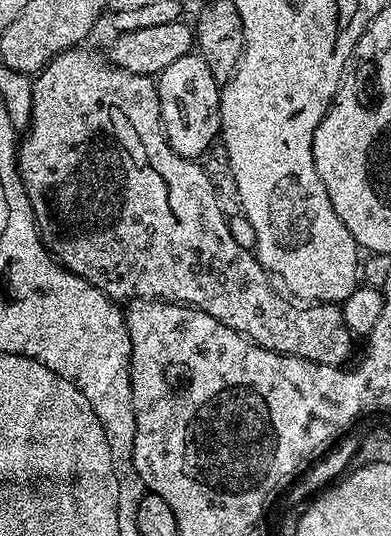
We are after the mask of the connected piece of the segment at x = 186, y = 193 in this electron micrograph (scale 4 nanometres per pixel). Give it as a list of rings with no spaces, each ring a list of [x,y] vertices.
[[[77,45],[56,55],[35,76],[32,84],[32,123],[28,130],[23,132],[18,143],[16,153],[16,170],[20,173],[20,179],[24,183],[26,193],[30,197],[32,212],[36,218],[36,227],[40,230],[40,239],[44,248],[56,258],[61,267],[70,273],[90,281],[102,293],[106,293],[113,301],[131,301],[134,299],[151,299],[165,303],[185,303],[188,307],[196,307],[199,311],[210,313],[222,325],[230,325],[238,333],[248,336],[259,347],[265,347],[268,351],[276,351],[279,355],[297,355],[303,359],[309,359],[322,365],[339,367],[347,364],[353,358],[352,342],[354,336],[344,323],[343,310],[334,303],[313,302],[311,305],[295,307],[291,298],[283,299],[276,295],[272,288],[273,280],[251,250],[248,251],[232,236],[228,228],[228,219],[220,208],[220,199],[216,196],[216,187],[212,179],[199,166],[195,159],[183,159],[178,153],[174,153],[168,144],[168,138],[164,135],[164,126],[160,120],[160,106],[158,105],[158,93],[156,92],[156,79],[150,75],[130,73],[121,67],[115,67],[111,59],[91,51],[88,45]]]

